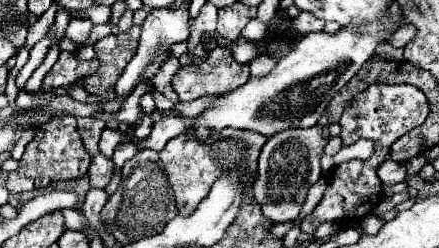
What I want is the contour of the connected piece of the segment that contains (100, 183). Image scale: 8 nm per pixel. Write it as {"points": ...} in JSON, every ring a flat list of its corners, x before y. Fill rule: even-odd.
{"points":[[103,153,95,155,89,165,89,177,91,177,91,187,105,189,113,177,113,161,107,159]]}

